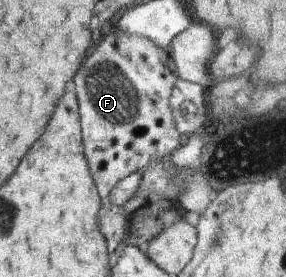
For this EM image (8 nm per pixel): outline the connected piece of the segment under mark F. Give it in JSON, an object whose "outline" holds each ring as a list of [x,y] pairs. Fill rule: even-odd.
{"outline":[[[110,30],[107,32],[101,40],[96,44],[95,49],[91,51],[91,53],[86,54],[81,60],[81,66],[79,66],[79,70],[77,70],[77,74],[75,74],[75,78],[73,78],[74,86],[74,95],[76,98],[76,103],[78,104],[78,115],[80,120],[80,133],[82,136],[82,153],[84,154],[85,160],[88,164],[88,169],[91,175],[91,178],[94,180],[94,185],[96,186],[100,204],[104,204],[108,207],[108,213],[101,218],[101,234],[105,239],[105,242],[109,248],[112,248],[122,242],[122,232],[125,230],[126,220],[123,220],[123,211],[121,205],[114,205],[109,200],[109,193],[111,189],[126,176],[129,176],[131,173],[135,171],[143,171],[145,168],[152,163],[157,162],[157,160],[162,160],[164,158],[167,159],[170,152],[175,150],[179,146],[179,135],[180,133],[176,129],[174,124],[174,118],[172,115],[171,107],[168,103],[168,98],[171,92],[171,89],[174,87],[175,81],[178,79],[178,74],[175,70],[175,65],[173,59],[171,58],[170,51],[168,47],[157,46],[152,43],[152,40],[145,38],[144,36],[137,35],[128,35],[119,33],[115,30]]]}

